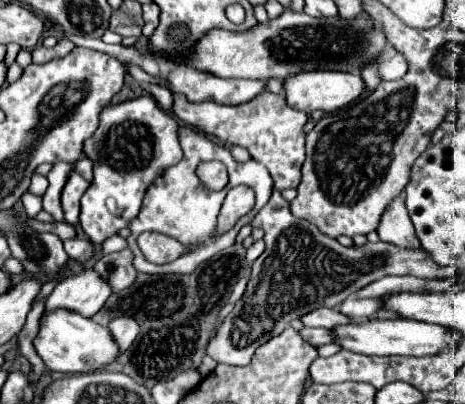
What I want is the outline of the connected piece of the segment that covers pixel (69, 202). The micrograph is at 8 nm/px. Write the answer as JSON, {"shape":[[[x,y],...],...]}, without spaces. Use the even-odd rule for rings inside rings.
{"shape":[[[71,172],[63,194],[61,194],[61,204],[63,204],[63,212],[65,212],[65,222],[77,226],[79,224],[79,200],[83,196],[83,192],[89,188],[89,182],[83,180],[77,172]]]}

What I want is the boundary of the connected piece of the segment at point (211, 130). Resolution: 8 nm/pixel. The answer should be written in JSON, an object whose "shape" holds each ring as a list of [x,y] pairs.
{"shape":[[[173,92],[173,112],[185,124],[201,130],[207,136],[217,138],[223,144],[235,144],[249,150],[251,158],[265,164],[275,190],[297,188],[301,182],[301,166],[305,162],[305,132],[303,126],[307,122],[307,114],[295,110],[287,104],[283,96],[263,92],[257,100],[239,106],[223,106],[217,102],[189,102],[183,94]]]}

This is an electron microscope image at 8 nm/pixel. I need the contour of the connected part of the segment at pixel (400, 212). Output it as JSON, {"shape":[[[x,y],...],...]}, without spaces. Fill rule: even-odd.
{"shape":[[[401,194],[395,196],[389,202],[389,206],[385,208],[381,222],[379,222],[379,228],[377,228],[377,234],[383,242],[397,244],[403,248],[419,248],[419,240],[415,236],[411,218],[407,214],[405,200]]]}

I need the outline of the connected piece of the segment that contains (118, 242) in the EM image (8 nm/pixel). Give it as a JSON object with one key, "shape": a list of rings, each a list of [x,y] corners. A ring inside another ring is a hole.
{"shape":[[[113,236],[113,238],[109,238],[109,240],[103,242],[103,254],[119,252],[119,250],[123,250],[123,248],[127,248],[127,240],[121,238],[121,236]]]}

